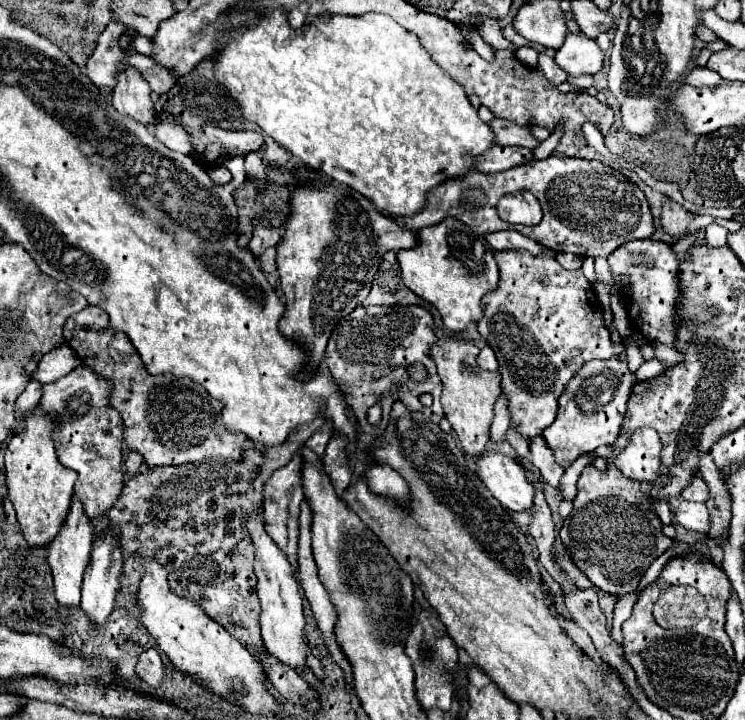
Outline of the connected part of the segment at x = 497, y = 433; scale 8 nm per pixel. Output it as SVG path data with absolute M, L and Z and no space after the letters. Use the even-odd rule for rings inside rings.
M501 395L499 401L495 403L495 419L491 425L491 441L495 445L501 445L505 441L505 433L509 429L509 413L507 413L507 401Z

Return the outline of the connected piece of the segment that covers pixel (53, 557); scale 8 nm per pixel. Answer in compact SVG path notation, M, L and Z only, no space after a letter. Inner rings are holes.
M73 497L69 517L65 519L59 535L53 539L49 545L49 567L53 571L53 583L55 583L55 599L63 607L79 607L81 599L81 581L91 557L91 547L93 547L93 525L83 513L83 505L77 497Z

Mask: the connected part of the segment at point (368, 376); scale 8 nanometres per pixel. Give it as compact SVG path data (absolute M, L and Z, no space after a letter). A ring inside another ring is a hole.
M395 305L395 307L355 307L337 327L333 329L329 337L329 345L325 351L325 365L329 367L333 379L341 385L341 389L347 393L347 405L351 407L359 429L363 435L369 439L377 439L383 435L389 417L383 417L383 421L373 427L367 421L367 409L375 403L383 407L383 415L391 413L393 403L399 399L409 407L411 411L421 411L433 419L433 423L441 423L445 419L443 407L441 407L441 381L437 375L437 367L429 355L433 343L437 341L435 331L433 331L433 317L429 311L417 305ZM407 363L423 363L429 371L429 379L425 383L415 383L405 375L405 365ZM391 369L389 375L383 375L379 379L373 377L375 371L387 371ZM395 383L401 383L401 387L395 387ZM421 393L431 393L433 395L433 405L423 407L419 401Z

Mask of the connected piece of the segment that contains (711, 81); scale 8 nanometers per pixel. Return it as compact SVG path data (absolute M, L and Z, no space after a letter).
M697 67L693 71L689 71L685 77L683 77L683 83L689 83L689 85L695 85L695 87L715 87L719 83L723 83L723 79L709 71L707 67Z

